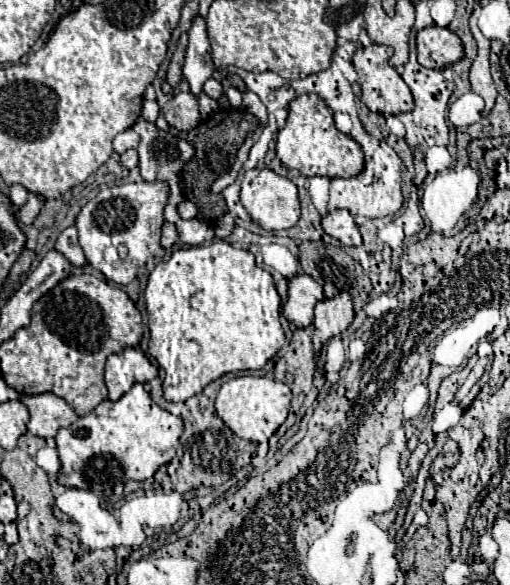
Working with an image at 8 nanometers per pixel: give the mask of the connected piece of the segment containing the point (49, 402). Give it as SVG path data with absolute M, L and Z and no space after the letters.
M41 393L41 395L23 395L21 401L27 405L31 419L27 423L27 431L37 437L55 437L55 433L61 427L69 427L73 421L77 421L77 413L63 401L61 397L53 393Z

